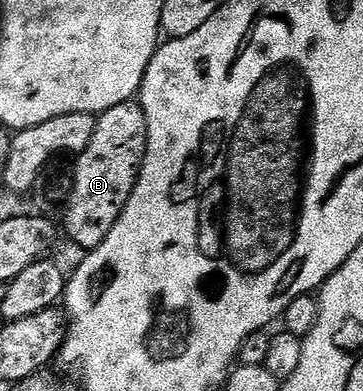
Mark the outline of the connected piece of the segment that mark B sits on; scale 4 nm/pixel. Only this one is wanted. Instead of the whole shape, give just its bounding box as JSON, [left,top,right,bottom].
[63,103,147,250]

